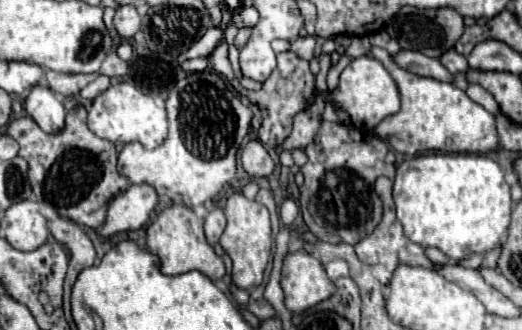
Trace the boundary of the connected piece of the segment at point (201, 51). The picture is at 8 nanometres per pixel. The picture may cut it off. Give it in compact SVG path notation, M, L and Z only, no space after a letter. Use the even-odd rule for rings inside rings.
M210 27L210 29L206 31L206 35L204 35L200 41L196 41L188 51L184 51L182 55L178 55L176 61L178 61L178 63L184 63L186 59L194 59L194 57L208 57L208 55L212 53L212 49L214 49L214 45L218 43L220 37L222 37L222 31L216 29L216 27Z

